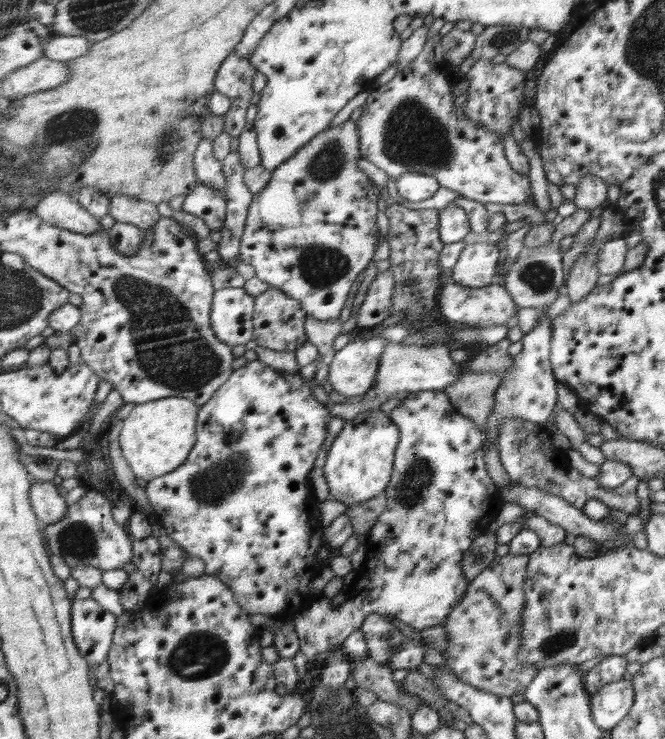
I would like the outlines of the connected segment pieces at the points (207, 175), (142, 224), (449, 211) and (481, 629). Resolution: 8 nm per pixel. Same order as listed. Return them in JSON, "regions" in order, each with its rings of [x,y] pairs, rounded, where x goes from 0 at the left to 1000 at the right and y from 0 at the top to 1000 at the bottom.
{"regions":[[[[305,187],[293,207],[293,233],[298,235],[298,245],[313,254],[322,254],[343,272],[341,238],[337,237],[334,222],[335,218],[325,215],[322,210],[320,191]]],[[[186,263],[167,267],[167,281],[162,281],[162,288],[186,303],[202,303],[215,315],[232,309],[235,300],[245,295],[233,276],[215,268],[206,269],[203,265]]],[[[677,273],[660,287],[660,319],[668,333],[680,327],[692,327],[708,314],[708,307],[699,284]]],[[[764,748],[756,754],[746,756],[725,771],[714,785],[704,790],[702,806],[678,827],[678,831],[668,842],[671,847],[671,863],[674,863],[674,876],[671,876],[671,901],[680,907],[686,917],[696,924],[705,926],[713,931],[734,935],[743,940],[762,942],[770,945],[773,939],[788,939],[791,930],[805,917],[809,904],[794,901],[794,899],[779,899],[779,873],[782,873],[782,835],[788,824],[788,782],[791,781],[791,769],[795,760],[795,751],[770,752]]]]}

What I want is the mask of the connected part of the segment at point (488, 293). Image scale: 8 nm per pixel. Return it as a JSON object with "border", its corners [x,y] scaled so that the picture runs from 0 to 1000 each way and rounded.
{"border":[[[675,373],[668,382],[660,406],[663,429],[683,438],[698,437],[713,442],[737,438],[752,441],[752,438],[762,438],[776,425],[774,406],[768,402],[768,396],[749,382],[740,383],[734,390],[710,391],[695,384],[686,384]]]}

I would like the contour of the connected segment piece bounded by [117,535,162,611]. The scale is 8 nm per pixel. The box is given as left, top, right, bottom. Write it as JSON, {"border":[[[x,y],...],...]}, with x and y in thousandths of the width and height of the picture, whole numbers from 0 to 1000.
{"border":[[[226,724],[203,729],[202,742],[197,763],[202,763],[205,770],[192,778],[192,788],[176,798],[180,817],[192,827],[208,827],[215,821],[244,774],[244,743],[235,727]]]}

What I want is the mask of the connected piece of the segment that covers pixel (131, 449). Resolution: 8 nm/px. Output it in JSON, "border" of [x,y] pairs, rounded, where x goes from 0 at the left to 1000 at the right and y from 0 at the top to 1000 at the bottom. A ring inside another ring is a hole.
{"border":[[[260,536],[205,547],[180,585],[180,606],[197,639],[220,651],[253,643],[275,628],[295,601],[298,548],[283,539]]]}

